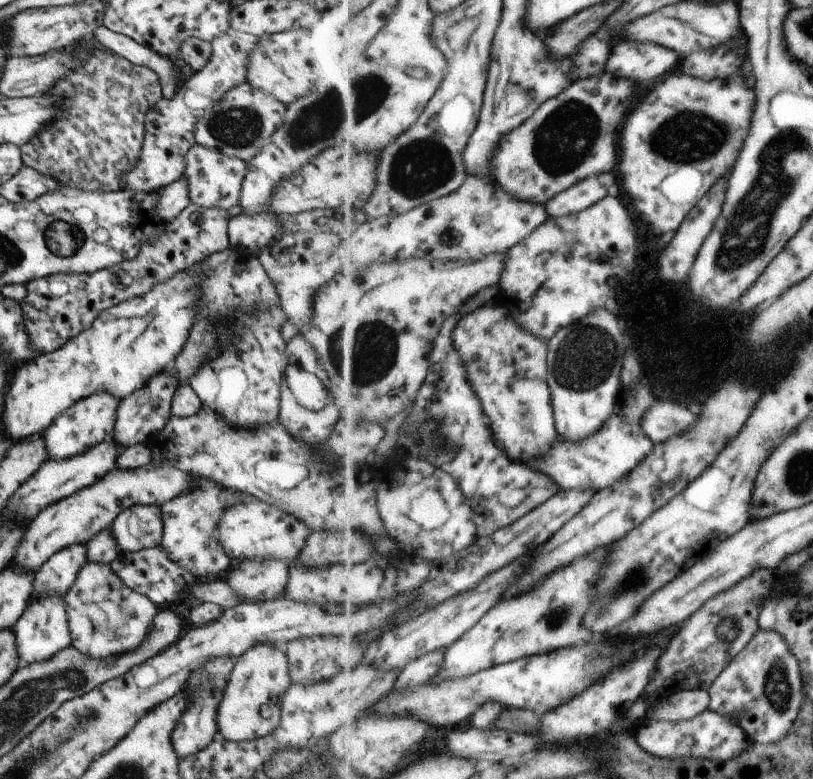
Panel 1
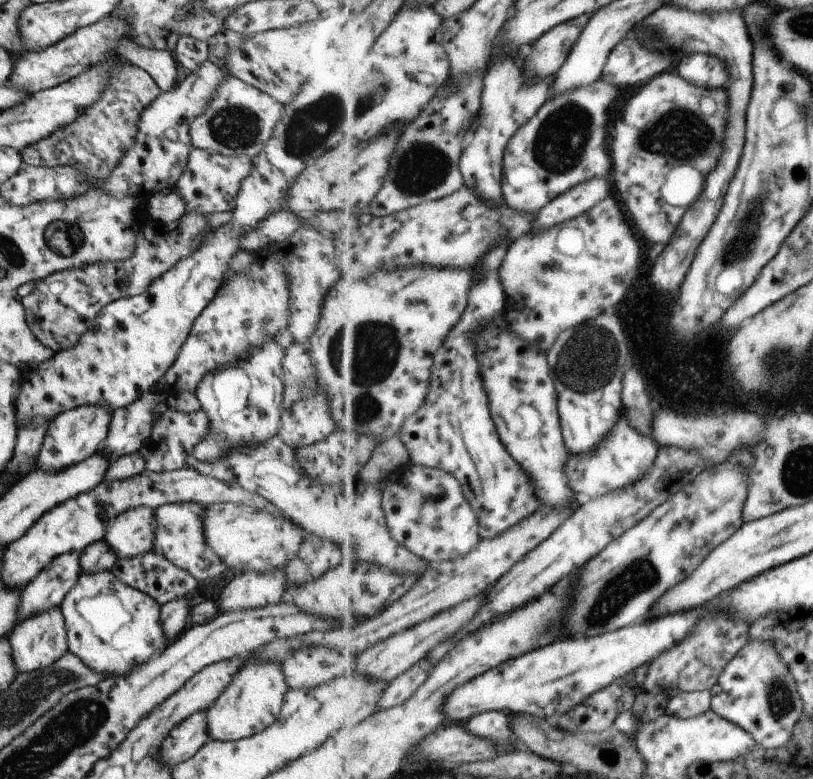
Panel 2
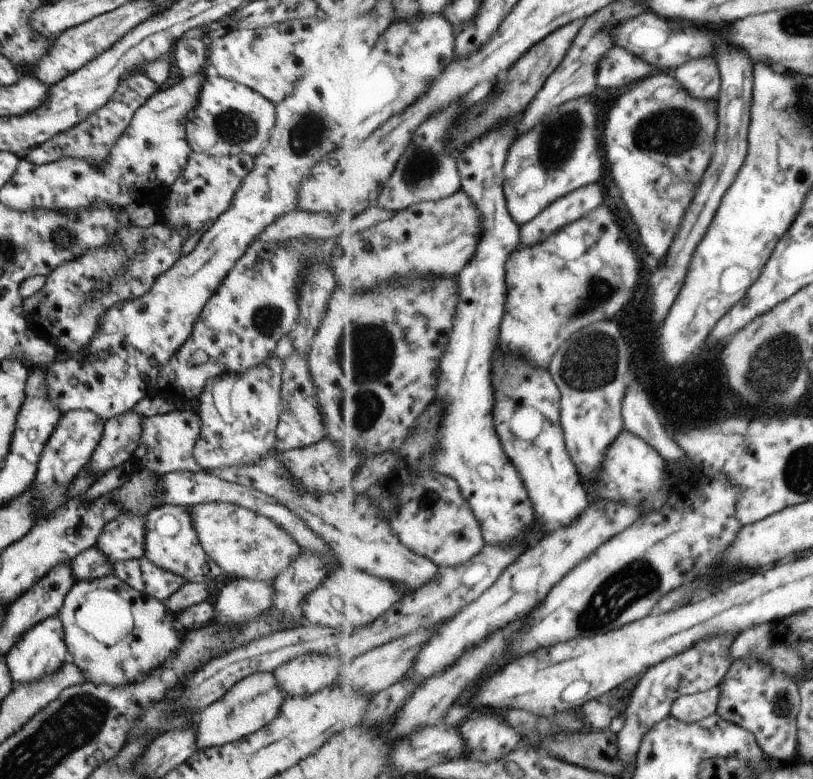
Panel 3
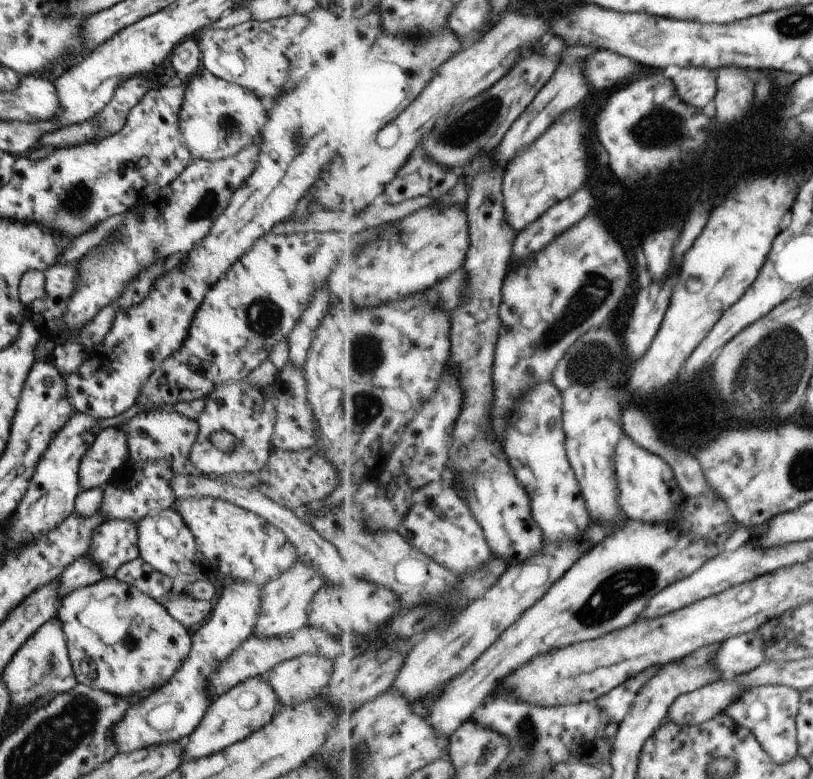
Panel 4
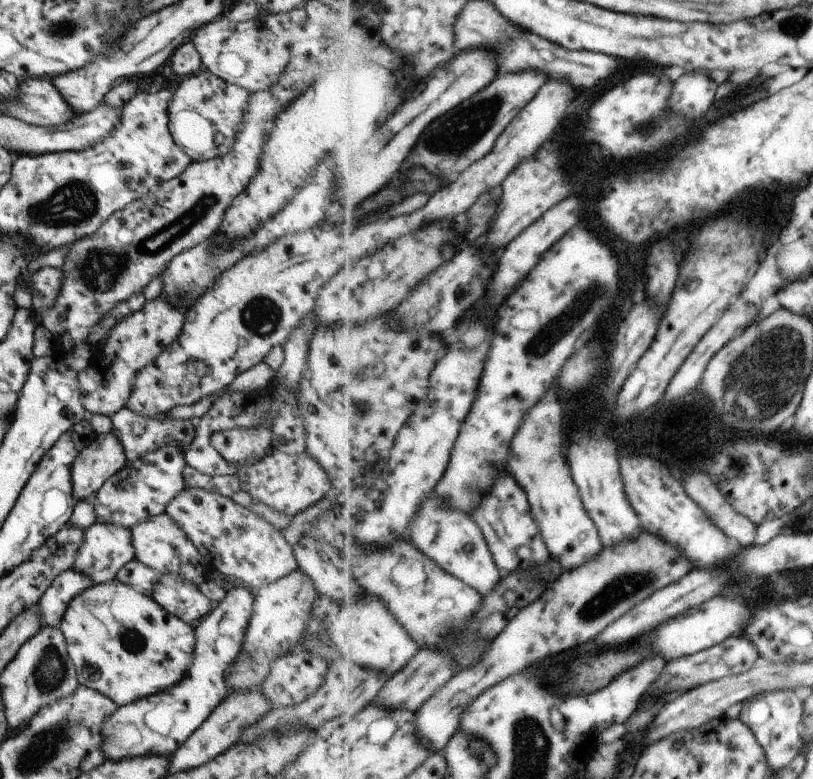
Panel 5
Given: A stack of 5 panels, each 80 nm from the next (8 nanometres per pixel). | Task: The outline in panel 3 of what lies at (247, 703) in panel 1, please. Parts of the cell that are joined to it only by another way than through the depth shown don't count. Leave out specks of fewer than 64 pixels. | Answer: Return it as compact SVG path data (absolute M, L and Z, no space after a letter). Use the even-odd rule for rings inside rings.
M261 671L241 678L221 698L197 712L196 750L221 746L263 728L277 716L286 692L272 672Z

